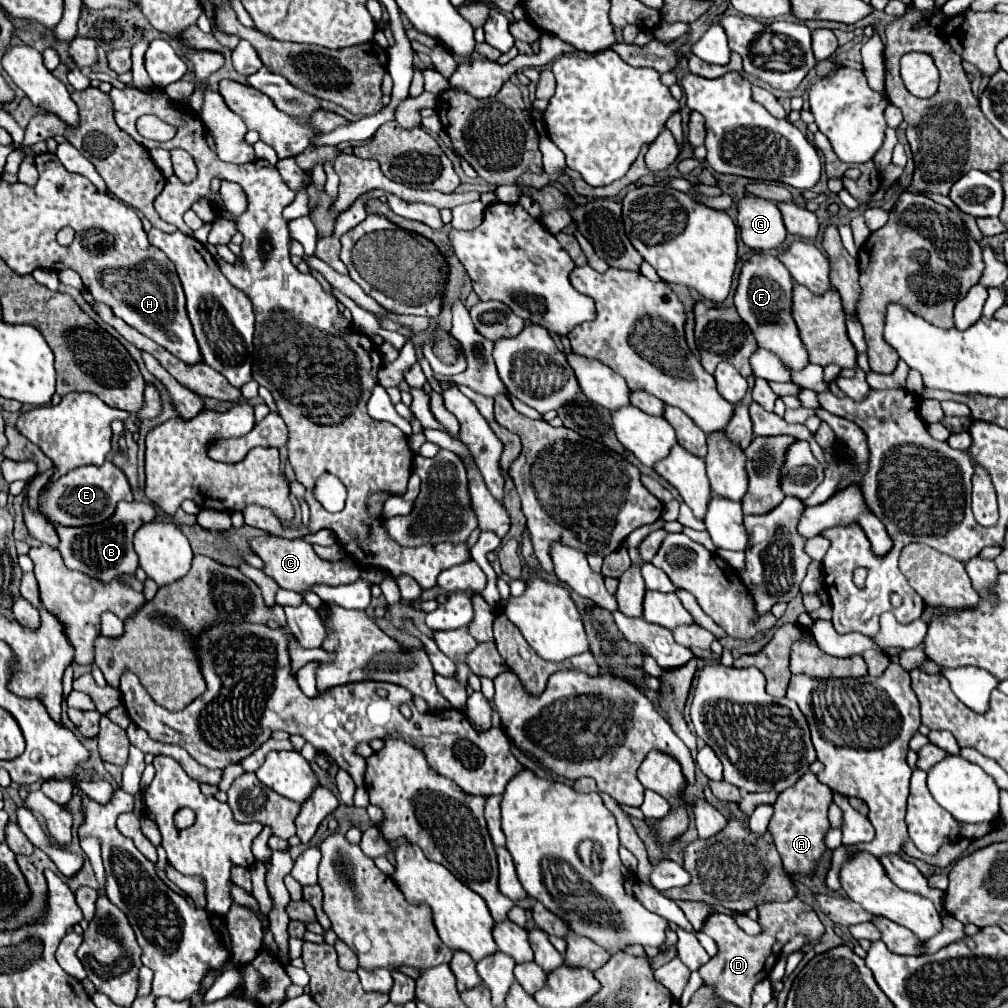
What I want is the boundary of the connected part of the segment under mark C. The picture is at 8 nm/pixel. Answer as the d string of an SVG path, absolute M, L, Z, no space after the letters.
M264 535L264 537L254 537L248 541L250 549L264 561L262 571L272 577L282 589L292 589L292 591L306 591L310 585L314 583L324 583L324 585L344 585L344 583L354 583L360 577L358 567L354 565L346 565L342 561L338 563L330 563L320 559L312 545L302 541L302 539L280 539L280 537L272 537L272 535Z

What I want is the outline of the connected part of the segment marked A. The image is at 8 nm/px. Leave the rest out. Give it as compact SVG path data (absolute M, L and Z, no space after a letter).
M804 773L790 789L782 791L774 803L774 817L768 825L768 831L774 837L776 849L782 857L782 863L788 873L810 873L822 853L826 851L824 835L830 827L828 807L832 803L832 789L818 781L814 773Z

